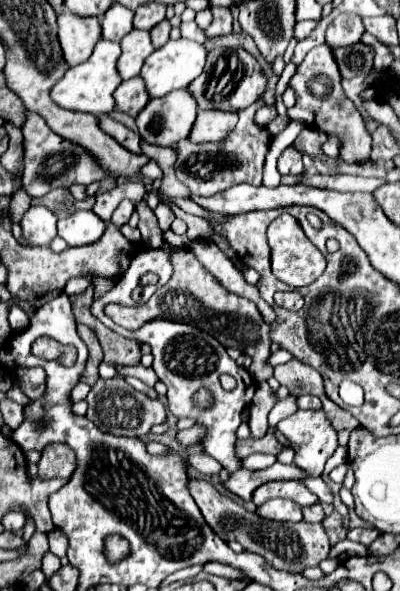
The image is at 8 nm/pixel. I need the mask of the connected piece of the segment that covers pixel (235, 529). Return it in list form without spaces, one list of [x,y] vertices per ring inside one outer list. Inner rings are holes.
[[[190,479],[190,493],[200,507],[206,523],[212,527],[212,531],[228,541],[238,541],[246,551],[262,555],[274,569],[288,571],[288,573],[302,573],[306,567],[318,567],[322,559],[328,557],[330,553],[330,543],[328,535],[324,533],[322,523],[276,523],[276,521],[266,521],[258,517],[256,513],[246,511],[232,499],[220,495],[208,481],[196,481]]]

